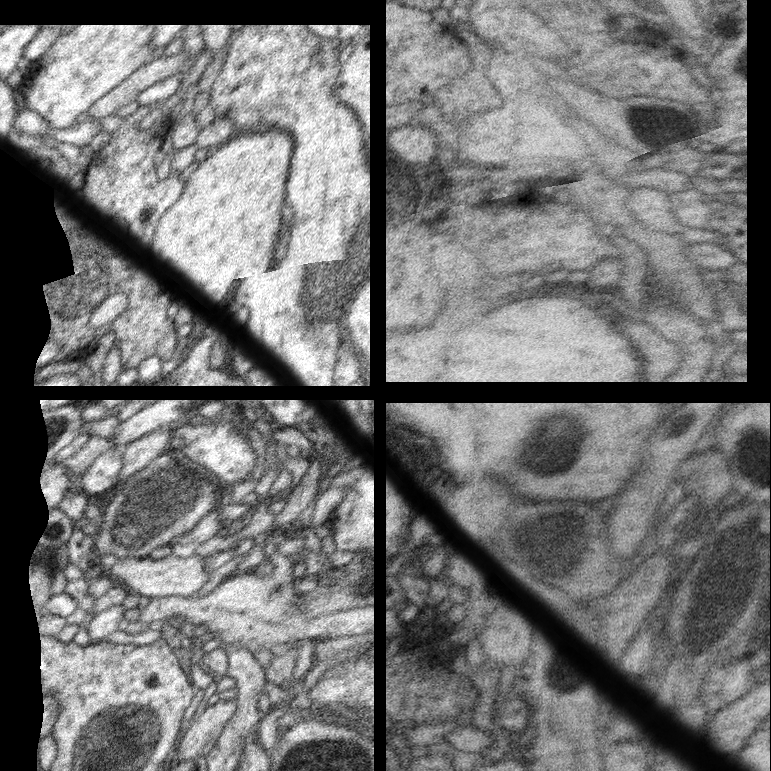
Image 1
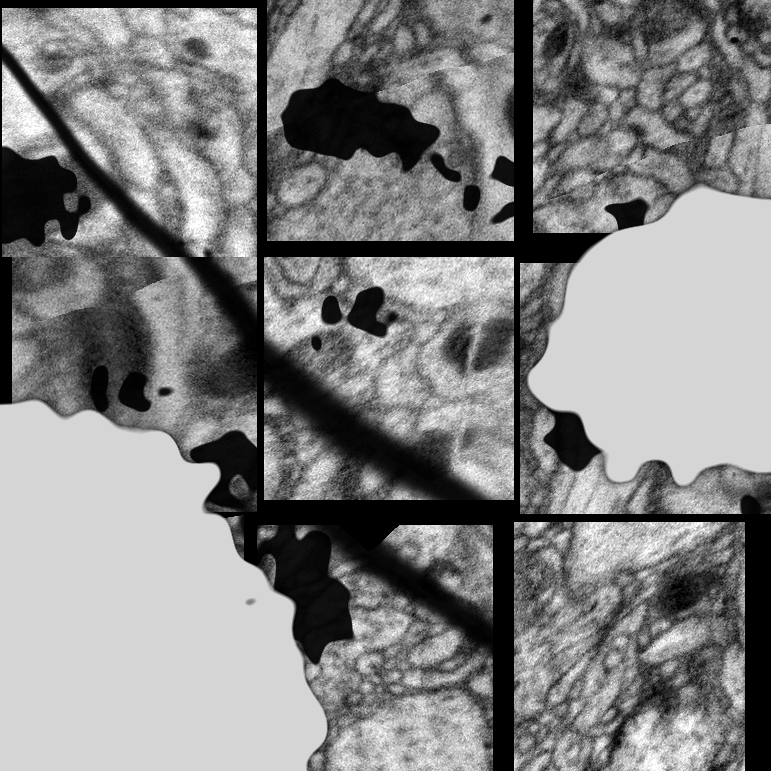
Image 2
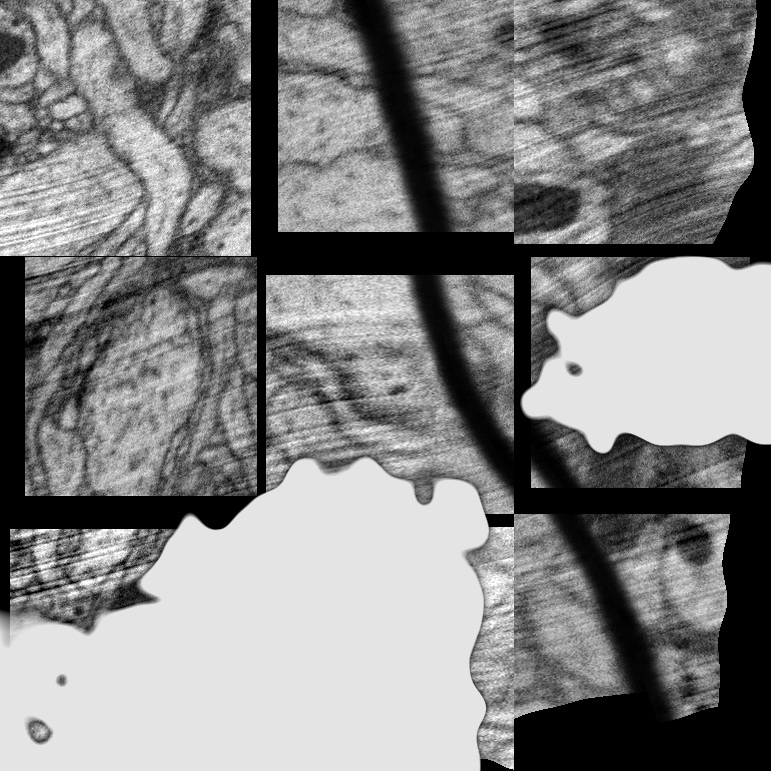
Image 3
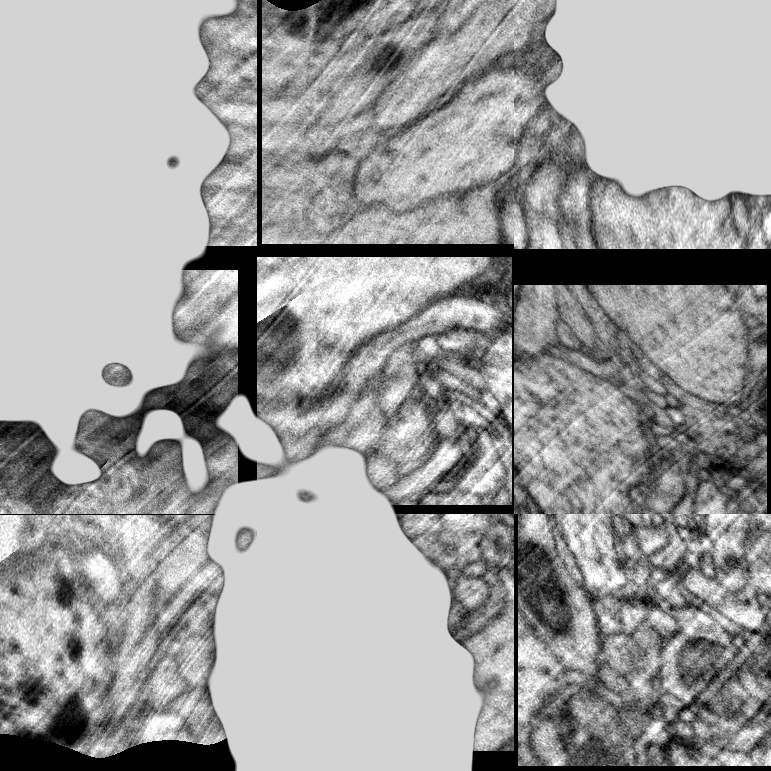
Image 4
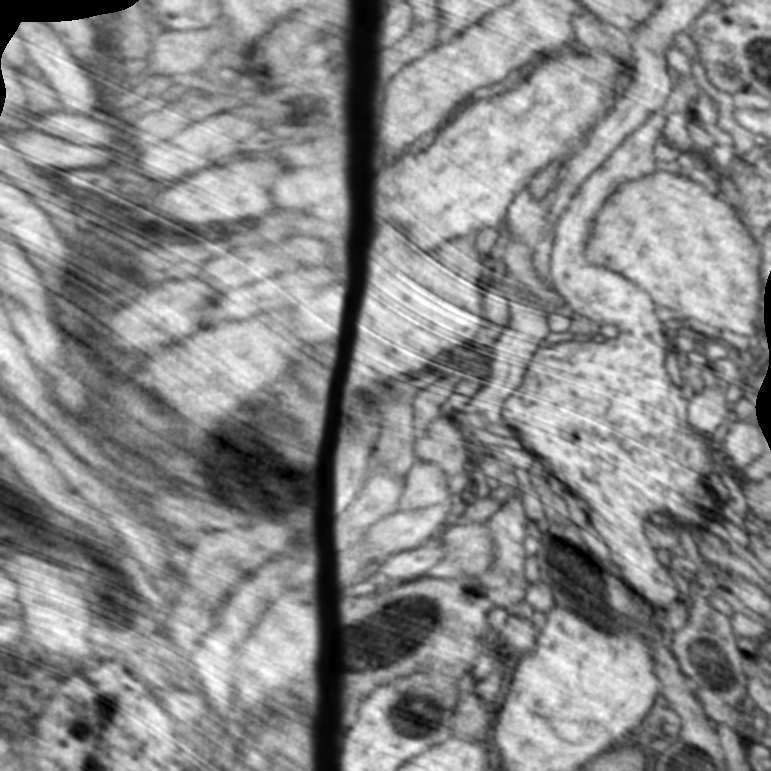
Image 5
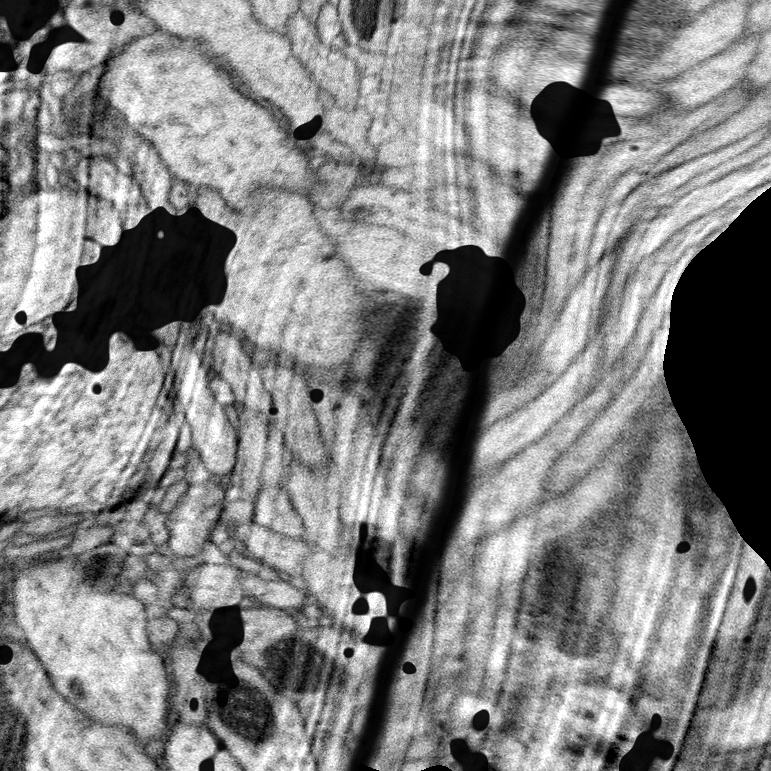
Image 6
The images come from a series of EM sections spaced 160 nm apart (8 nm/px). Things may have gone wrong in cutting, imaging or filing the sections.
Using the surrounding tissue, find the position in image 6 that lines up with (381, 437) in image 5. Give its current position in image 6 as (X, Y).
(328, 461)

